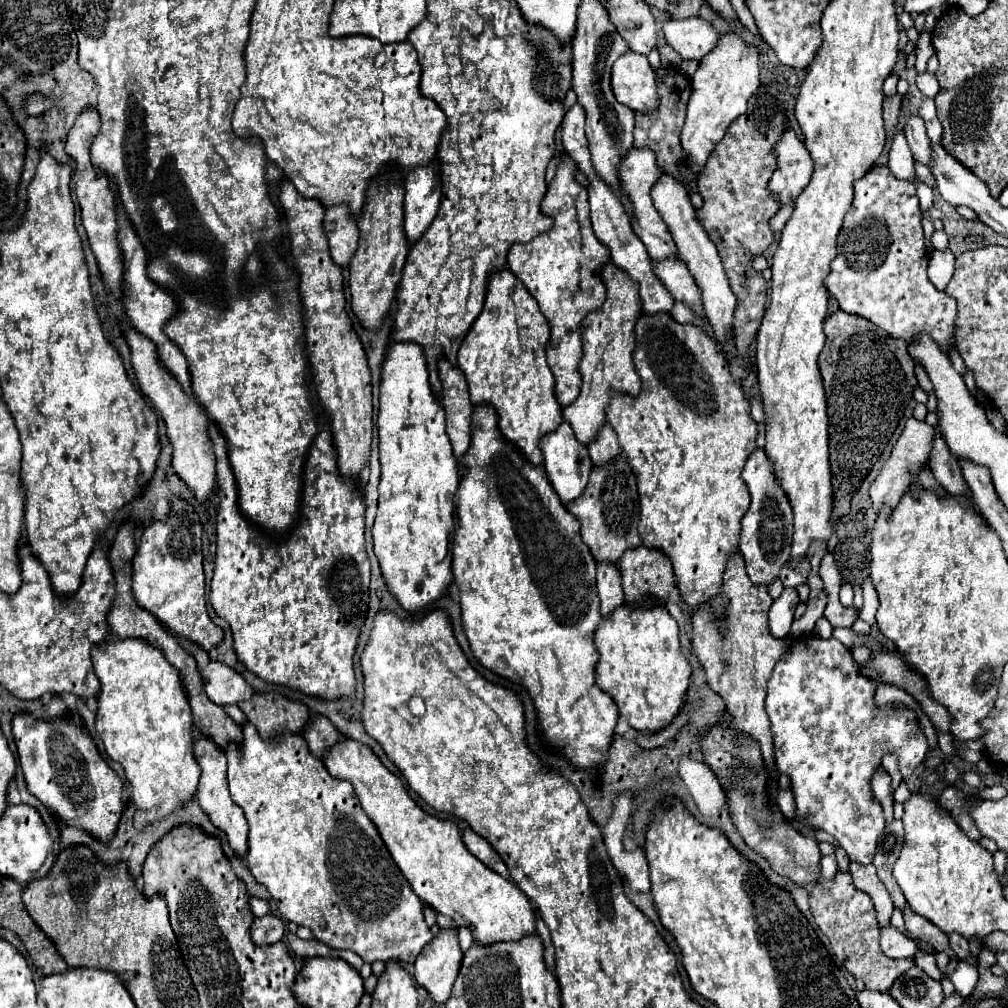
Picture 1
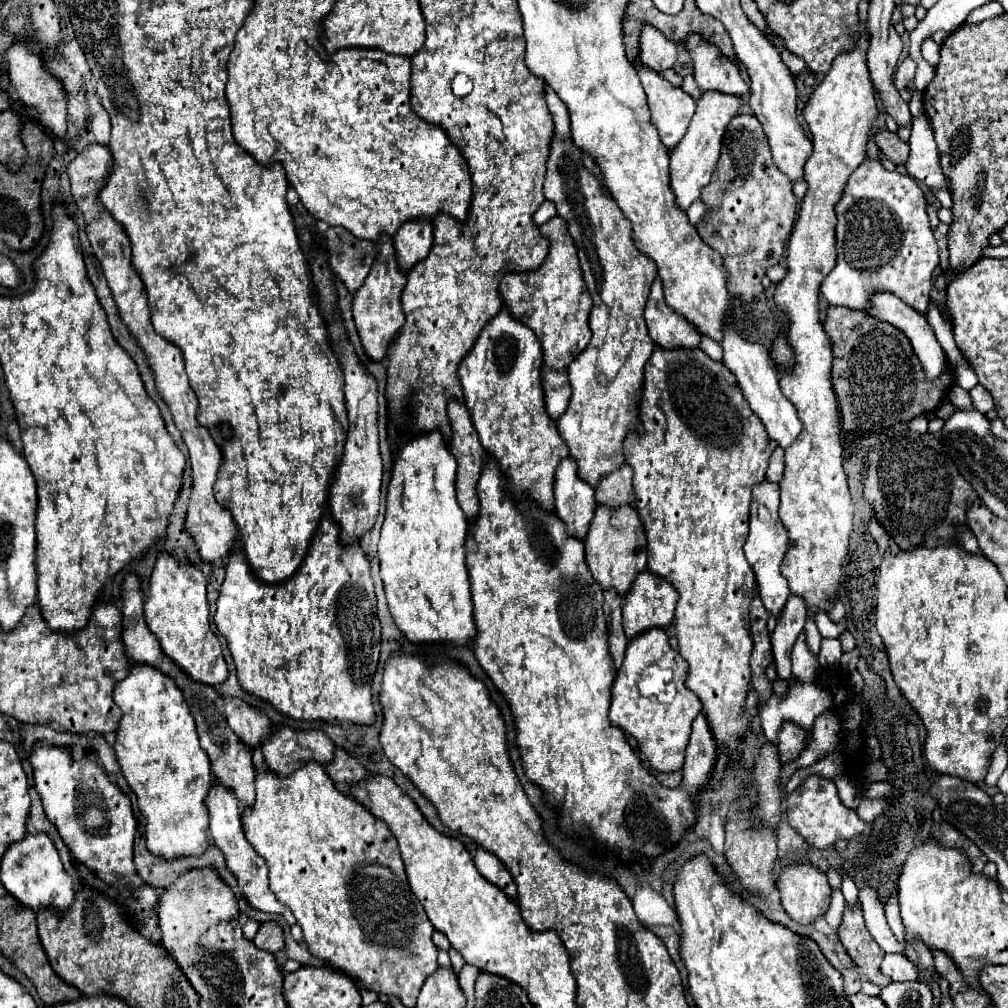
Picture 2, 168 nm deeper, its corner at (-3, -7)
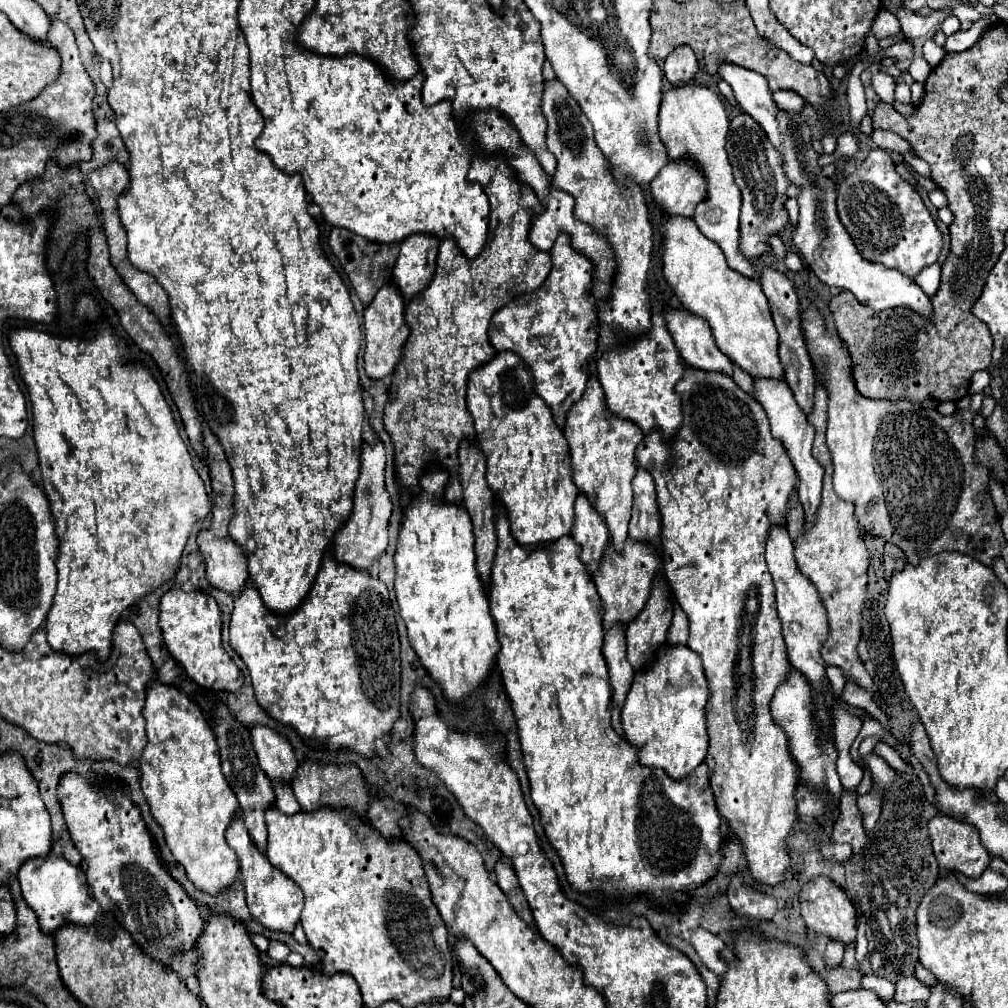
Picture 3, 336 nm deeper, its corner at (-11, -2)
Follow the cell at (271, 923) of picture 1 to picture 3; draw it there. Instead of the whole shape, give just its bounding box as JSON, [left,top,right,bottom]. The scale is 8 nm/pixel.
[269,942,289,962]

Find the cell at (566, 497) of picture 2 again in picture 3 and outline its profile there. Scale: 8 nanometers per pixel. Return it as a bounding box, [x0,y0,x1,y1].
[573,494,609,576]

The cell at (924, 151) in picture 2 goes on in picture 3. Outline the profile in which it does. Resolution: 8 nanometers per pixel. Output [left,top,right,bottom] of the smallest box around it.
[871,130,911,154]

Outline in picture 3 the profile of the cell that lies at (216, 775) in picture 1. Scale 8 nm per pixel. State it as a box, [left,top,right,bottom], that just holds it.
[227,818,305,934]

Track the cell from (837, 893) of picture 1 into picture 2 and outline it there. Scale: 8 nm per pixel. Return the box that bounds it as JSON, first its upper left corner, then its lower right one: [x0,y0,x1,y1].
[837,903,889,987]

